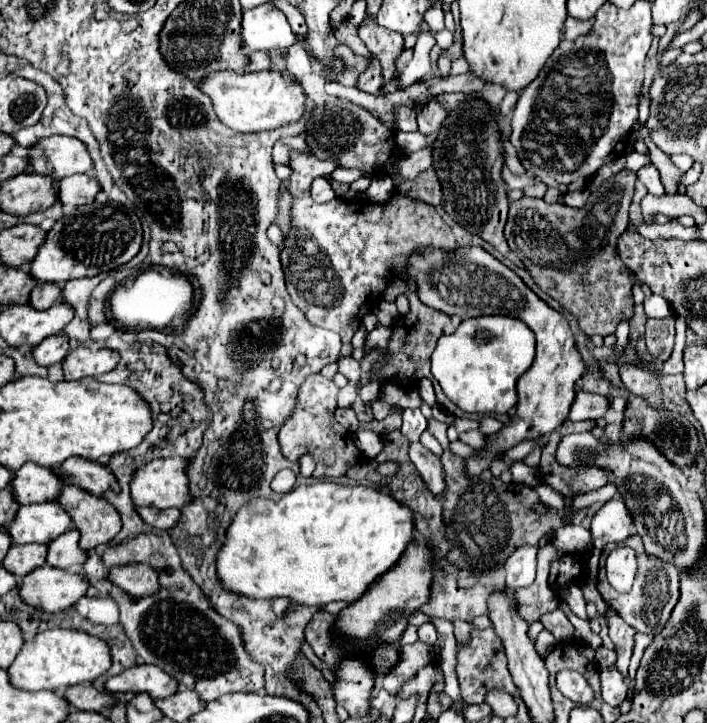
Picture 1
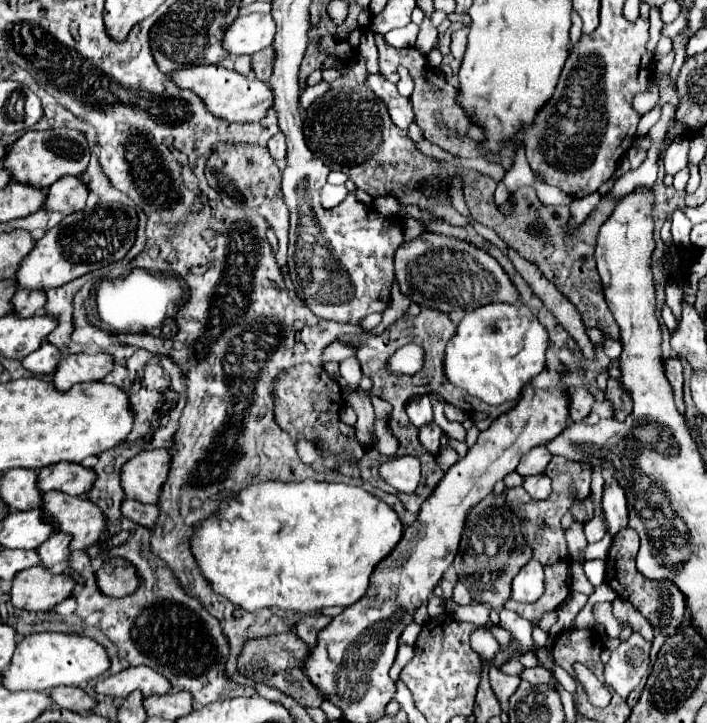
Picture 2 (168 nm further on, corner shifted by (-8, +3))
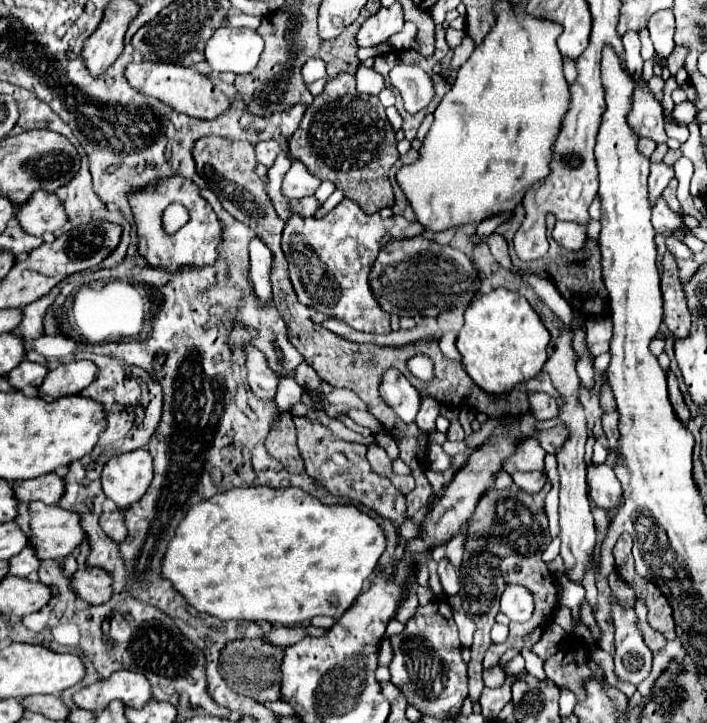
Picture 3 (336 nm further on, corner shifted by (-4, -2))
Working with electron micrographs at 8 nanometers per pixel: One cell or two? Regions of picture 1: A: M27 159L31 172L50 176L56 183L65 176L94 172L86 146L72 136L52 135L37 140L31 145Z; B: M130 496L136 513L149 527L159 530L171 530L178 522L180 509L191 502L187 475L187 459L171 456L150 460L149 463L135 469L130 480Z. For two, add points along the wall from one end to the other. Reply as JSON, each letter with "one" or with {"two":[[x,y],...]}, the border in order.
{"A":"one","B":{"two":[[135,507],[150,506],[160,509],[175,507],[179,509]]}}

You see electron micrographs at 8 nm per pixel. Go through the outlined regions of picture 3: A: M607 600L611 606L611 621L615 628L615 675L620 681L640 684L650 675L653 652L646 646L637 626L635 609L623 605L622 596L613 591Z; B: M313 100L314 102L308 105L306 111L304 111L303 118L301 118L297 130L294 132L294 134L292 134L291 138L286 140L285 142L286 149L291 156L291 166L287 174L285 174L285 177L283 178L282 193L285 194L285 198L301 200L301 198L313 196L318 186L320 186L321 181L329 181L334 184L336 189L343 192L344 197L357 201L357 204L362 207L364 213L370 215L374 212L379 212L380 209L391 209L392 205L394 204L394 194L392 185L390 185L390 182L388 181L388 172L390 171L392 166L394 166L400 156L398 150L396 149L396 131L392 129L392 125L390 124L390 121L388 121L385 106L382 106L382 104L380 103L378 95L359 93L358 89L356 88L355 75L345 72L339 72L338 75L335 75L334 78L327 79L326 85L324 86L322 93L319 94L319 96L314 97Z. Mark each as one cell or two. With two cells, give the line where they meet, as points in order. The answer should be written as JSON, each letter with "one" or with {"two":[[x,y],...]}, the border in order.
{"A":"one","B":{"two":[[291,159],[293,158],[300,162],[321,180]]}}

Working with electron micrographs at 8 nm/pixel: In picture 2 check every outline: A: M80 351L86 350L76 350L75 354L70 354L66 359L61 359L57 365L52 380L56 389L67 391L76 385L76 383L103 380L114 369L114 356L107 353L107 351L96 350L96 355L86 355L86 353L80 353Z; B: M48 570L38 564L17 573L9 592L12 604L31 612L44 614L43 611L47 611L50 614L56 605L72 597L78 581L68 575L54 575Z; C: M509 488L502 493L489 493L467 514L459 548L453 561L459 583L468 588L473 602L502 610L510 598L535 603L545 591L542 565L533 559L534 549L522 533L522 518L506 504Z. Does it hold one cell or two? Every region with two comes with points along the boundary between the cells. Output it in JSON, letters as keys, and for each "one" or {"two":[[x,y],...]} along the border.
{"A":"one","B":"one","C":{"two":[[532,558],[517,571],[511,580],[511,597]]}}

